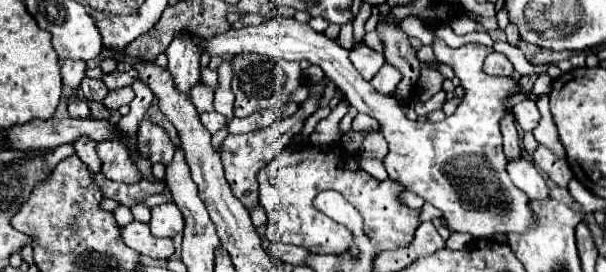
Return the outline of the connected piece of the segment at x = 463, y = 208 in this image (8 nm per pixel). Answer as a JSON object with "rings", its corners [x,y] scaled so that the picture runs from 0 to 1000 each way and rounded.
{"rings":[[[460,59],[437,74],[427,96],[378,110],[328,154],[328,176],[345,206],[391,206],[421,191],[460,221],[510,221],[513,235],[530,243],[540,287],[556,309],[556,324],[569,346],[579,390],[589,397],[589,412],[609,419],[625,449],[629,485],[642,522],[642,566],[635,581],[635,625],[642,654],[658,669],[672,706],[682,706],[724,765],[744,853],[771,853],[781,875],[807,875],[820,853],[843,860],[876,846],[876,831],[889,816],[873,757],[870,713],[863,713],[863,699],[843,669],[833,625],[837,581],[830,566],[830,500],[823,463],[830,419],[847,404],[837,390],[837,368],[860,346],[863,316],[843,279],[810,279],[797,265],[797,221],[814,191],[810,169],[774,154],[761,176],[744,176],[728,140],[715,147],[711,176],[718,213],[748,250],[767,331],[751,419],[738,426],[731,449],[715,456],[675,441],[665,419],[665,397],[645,353],[622,346],[609,301],[596,287],[576,221],[576,184],[563,176],[536,125],[513,110],[510,88],[490,81],[487,66]]]}

